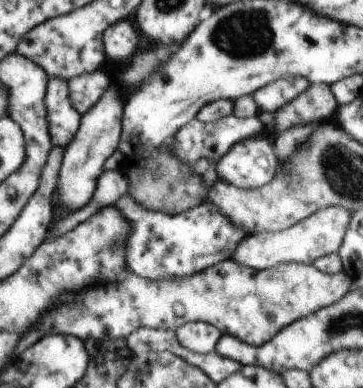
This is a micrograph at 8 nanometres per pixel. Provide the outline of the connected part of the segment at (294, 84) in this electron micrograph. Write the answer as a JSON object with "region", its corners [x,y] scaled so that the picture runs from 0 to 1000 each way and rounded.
{"region":[[[793,198],[793,204],[755,209],[755,214],[711,229],[694,242],[694,250],[716,289],[755,291],[763,281],[777,281],[782,271],[810,260],[821,245],[832,245],[854,224],[854,216],[835,198]]]}

